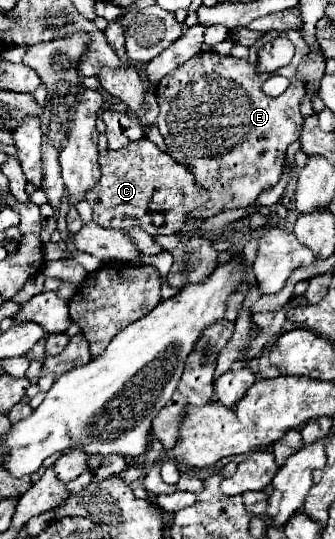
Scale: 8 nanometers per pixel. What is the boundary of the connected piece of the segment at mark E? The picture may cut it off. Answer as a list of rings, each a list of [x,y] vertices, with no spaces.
[[[297,29],[271,31],[263,35],[261,45],[275,37],[287,37],[295,45],[293,61],[277,71],[277,75],[291,81],[287,91],[279,97],[267,97],[261,91],[269,73],[257,73],[257,47],[251,47],[253,55],[249,59],[225,57],[213,51],[199,53],[157,83],[157,127],[165,139],[167,153],[191,167],[189,171],[195,175],[197,185],[209,193],[209,201],[201,209],[193,209],[189,217],[207,219],[227,209],[249,207],[261,191],[273,187],[281,177],[285,149],[303,129],[299,99],[305,87],[295,73],[299,63],[309,55],[309,45]]]

